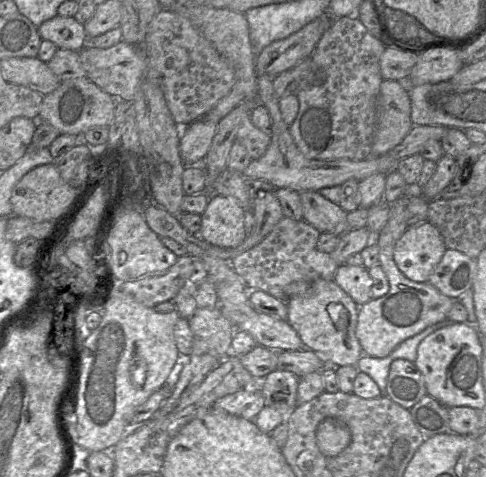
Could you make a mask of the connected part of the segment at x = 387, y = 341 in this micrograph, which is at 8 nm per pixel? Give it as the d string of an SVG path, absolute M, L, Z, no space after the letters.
M409 195L403 196L390 204L387 224L373 240L379 247L379 265L389 282L389 291L384 296L371 299L359 307L355 333L363 353L370 357L385 358L404 340L428 326L445 320L454 301L458 301L443 295L428 282L420 283L408 279L395 263L395 245L408 228L408 198Z

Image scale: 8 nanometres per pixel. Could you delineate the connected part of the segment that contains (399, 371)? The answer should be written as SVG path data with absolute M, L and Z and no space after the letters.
M395 359L390 365L385 396L409 410L426 394L423 376L415 364Z

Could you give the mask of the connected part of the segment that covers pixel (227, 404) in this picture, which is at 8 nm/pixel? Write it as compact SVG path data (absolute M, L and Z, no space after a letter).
M240 390L218 399L212 410L254 421L264 406L265 400L260 390Z

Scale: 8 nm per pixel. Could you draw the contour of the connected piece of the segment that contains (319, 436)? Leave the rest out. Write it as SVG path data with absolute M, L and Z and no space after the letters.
M326 418L316 429L316 441L322 454L334 457L350 444L351 433L344 422L336 418Z

